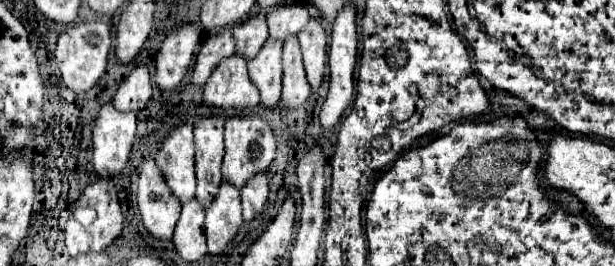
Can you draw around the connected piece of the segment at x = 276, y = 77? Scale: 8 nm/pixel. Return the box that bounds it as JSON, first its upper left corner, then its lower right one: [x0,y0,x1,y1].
[249,39,281,107]

